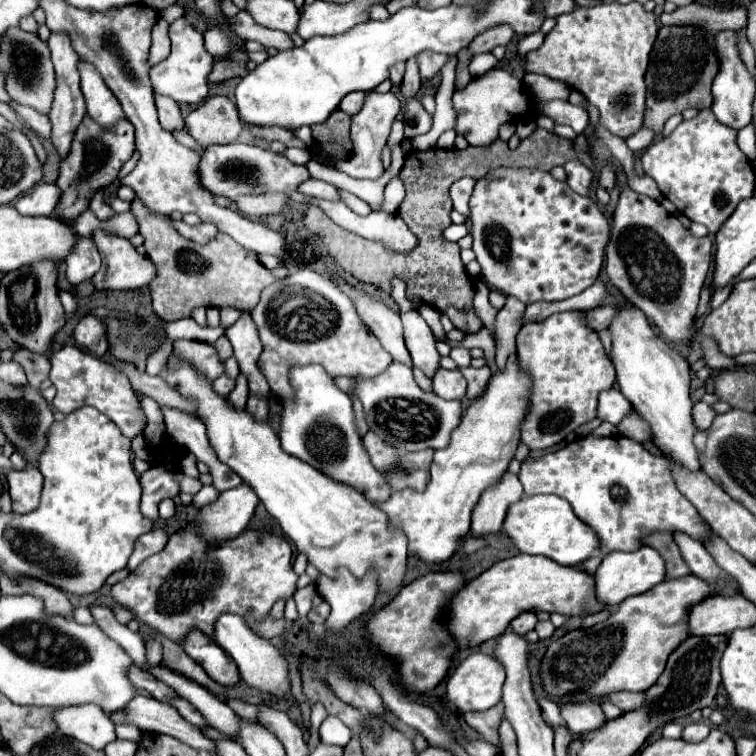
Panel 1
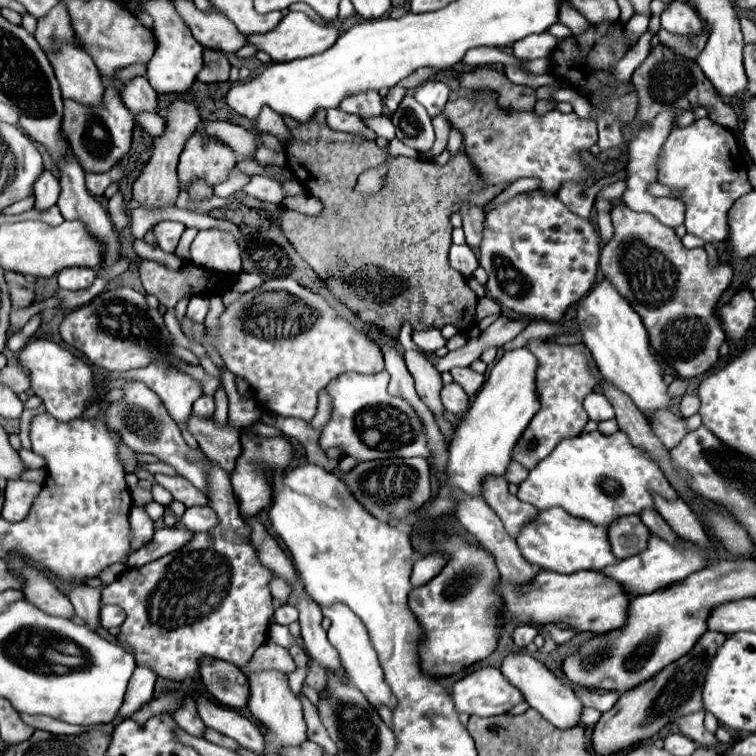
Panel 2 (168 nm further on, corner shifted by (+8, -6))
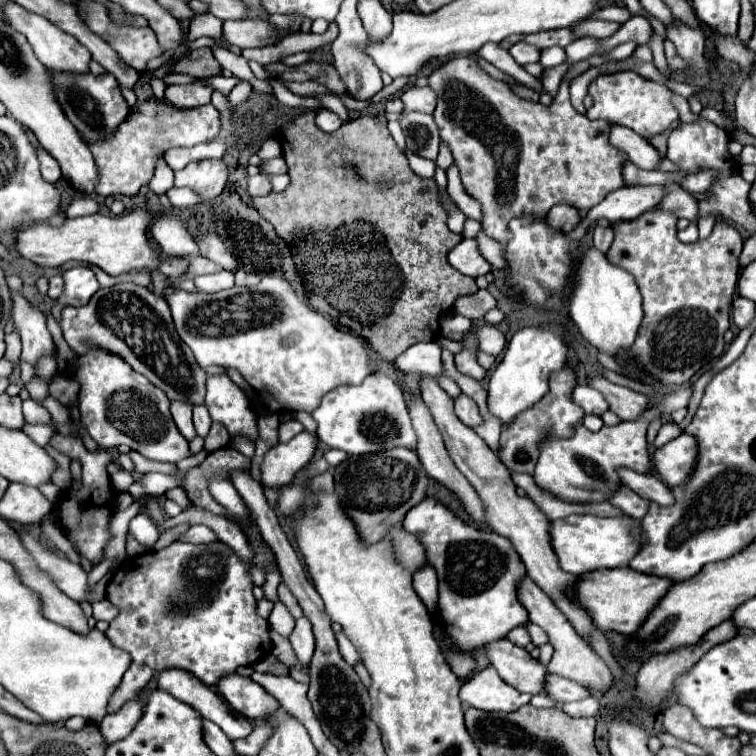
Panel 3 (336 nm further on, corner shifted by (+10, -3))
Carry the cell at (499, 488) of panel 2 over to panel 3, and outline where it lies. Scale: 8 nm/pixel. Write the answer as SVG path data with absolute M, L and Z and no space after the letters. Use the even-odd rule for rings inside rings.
M422 374L420 376L420 390L422 390L422 400L426 402L426 406L432 412L432 418L438 426L438 430L444 436L444 444L446 450L450 454L450 458L454 460L454 464L458 466L458 470L466 476L466 480L474 486L474 490L478 492L478 496L482 496L482 502L486 504L486 516L490 516L490 528L508 538L514 546L514 550L520 554L524 566L526 566L526 574L554 600L554 604L566 614L566 618L570 620L570 624L576 628L576 632L588 640L588 634L596 628L590 620L590 616L578 608L574 602L570 602L566 598L566 588L576 580L574 576L570 576L568 572L562 572L562 568L558 566L558 560L554 556L554 550L550 548L550 534L548 534L548 524L550 520L546 518L546 514L528 498L520 498L516 494L516 486L508 476L506 466L498 460L498 456L494 456L494 452L490 452L490 448L486 446L486 442L476 436L466 424L462 424L458 420L458 416L454 414L454 404L452 398L438 386L436 378Z

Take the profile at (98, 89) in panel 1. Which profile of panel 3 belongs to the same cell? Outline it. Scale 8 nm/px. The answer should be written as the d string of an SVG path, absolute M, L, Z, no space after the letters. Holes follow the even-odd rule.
M10 2L2 12L4 12L6 20L10 22L10 26L14 26L18 32L22 32L28 38L34 54L38 56L38 60L46 68L58 70L58 72L64 72L64 74L88 74L90 72L88 70L88 64L92 60L90 52L74 36L70 36L70 34L62 32L60 28L56 28L50 20L46 20L46 18L42 18L38 14L26 12L22 6L18 6L14 2Z

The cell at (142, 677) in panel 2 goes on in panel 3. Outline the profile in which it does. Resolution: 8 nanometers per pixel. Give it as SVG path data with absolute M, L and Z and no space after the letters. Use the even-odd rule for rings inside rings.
M140 692L134 700L128 700L118 712L104 716L100 724L100 732L102 736L106 736L108 744L112 744L114 740L122 740L124 736L130 734L130 728L134 728L134 724L142 716L142 706L144 702L142 702L142 692Z

